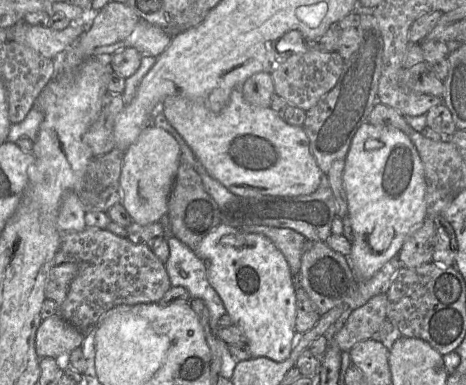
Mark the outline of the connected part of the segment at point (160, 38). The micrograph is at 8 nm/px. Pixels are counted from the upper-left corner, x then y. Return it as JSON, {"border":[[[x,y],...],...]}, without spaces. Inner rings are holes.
{"border":[[[141,20],[130,36],[130,45],[142,56],[158,58],[168,47],[172,36],[158,26]]]}

